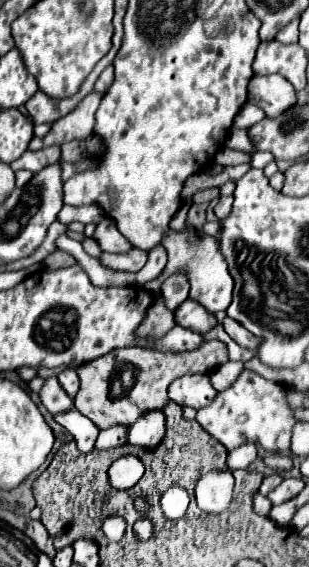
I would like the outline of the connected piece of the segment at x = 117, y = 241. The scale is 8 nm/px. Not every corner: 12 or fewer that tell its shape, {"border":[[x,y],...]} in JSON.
{"border":[[114,220],[98,222],[94,236],[110,252],[128,252],[132,244]]}

